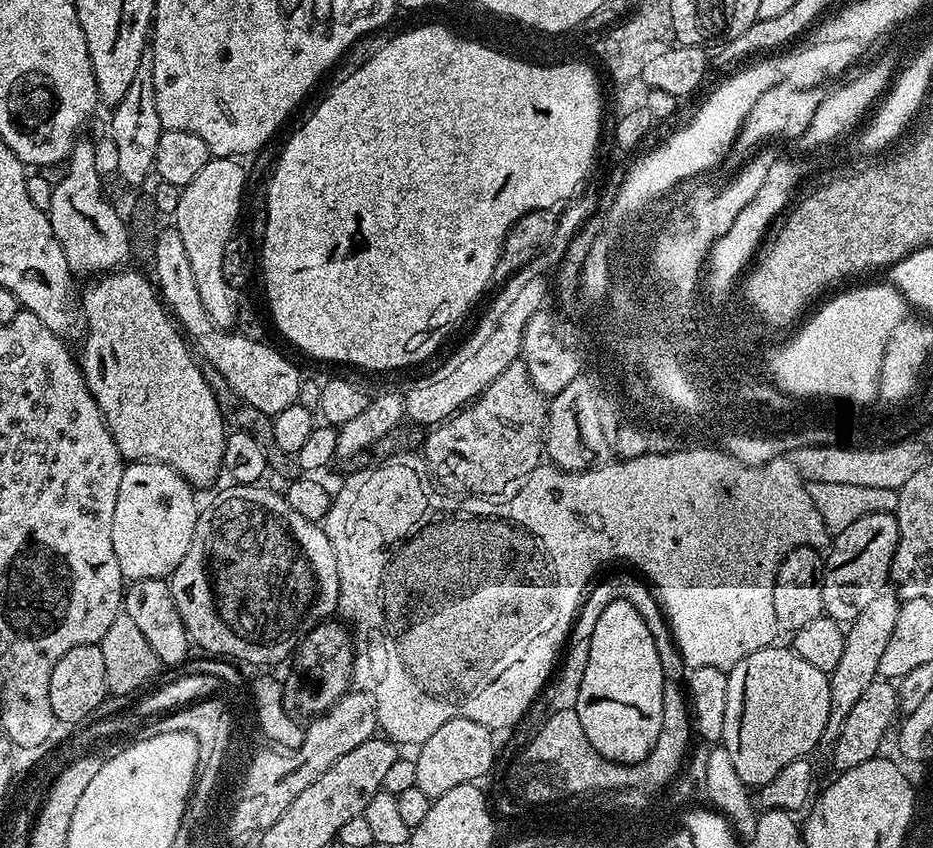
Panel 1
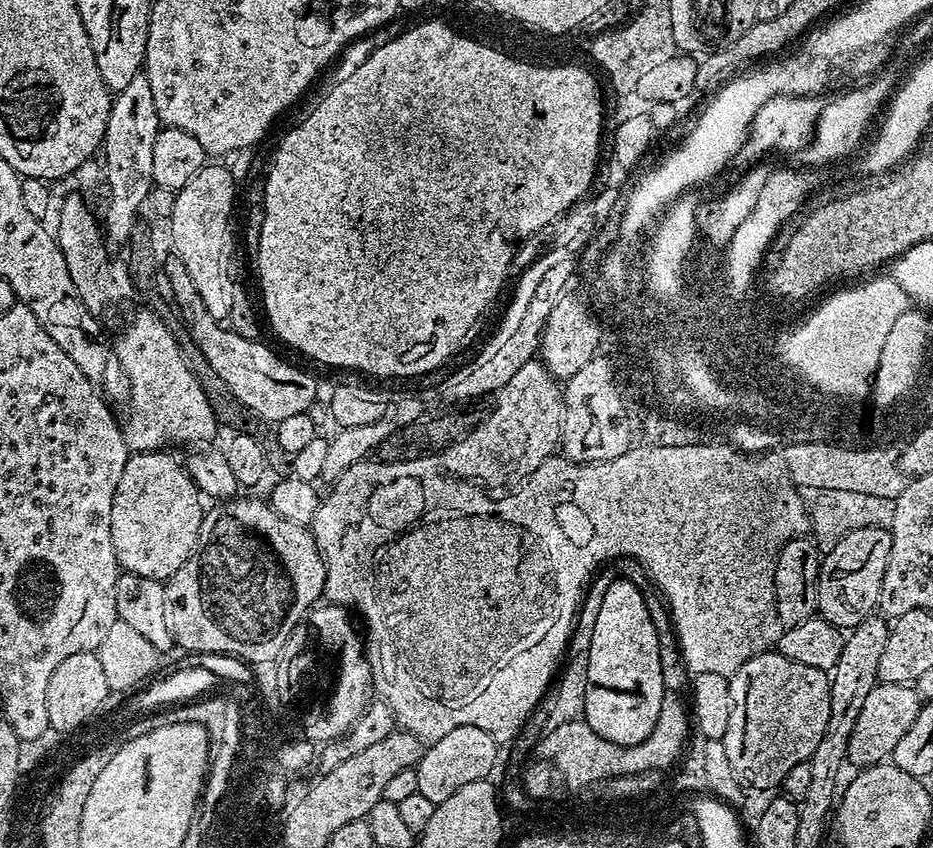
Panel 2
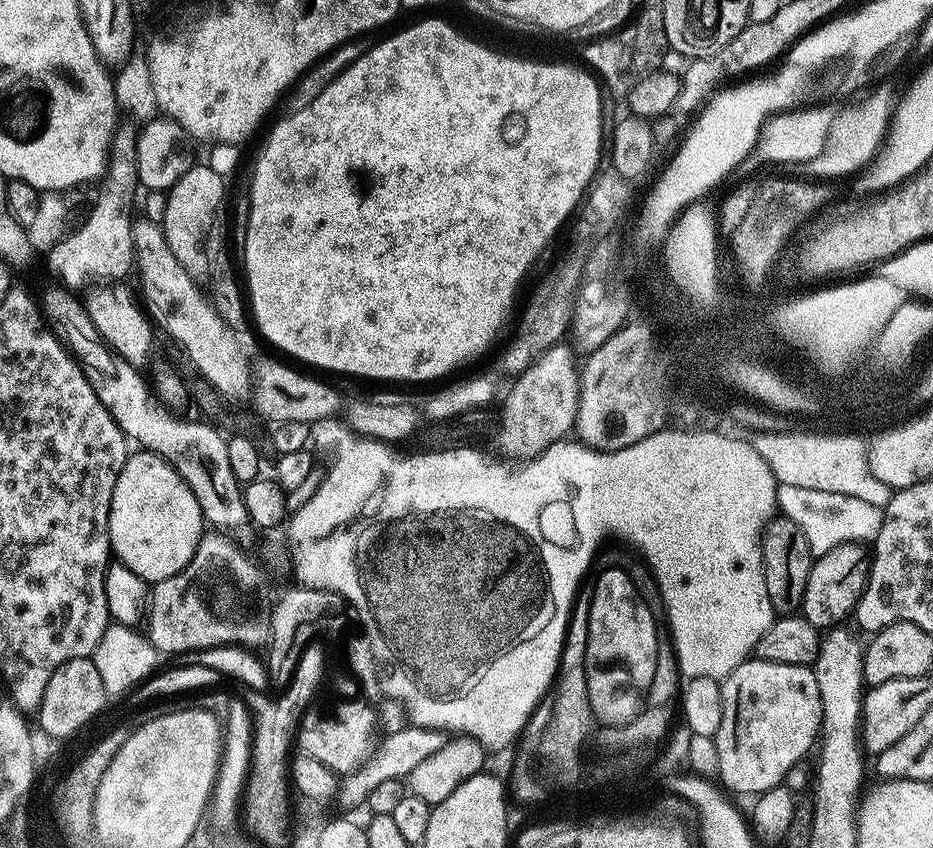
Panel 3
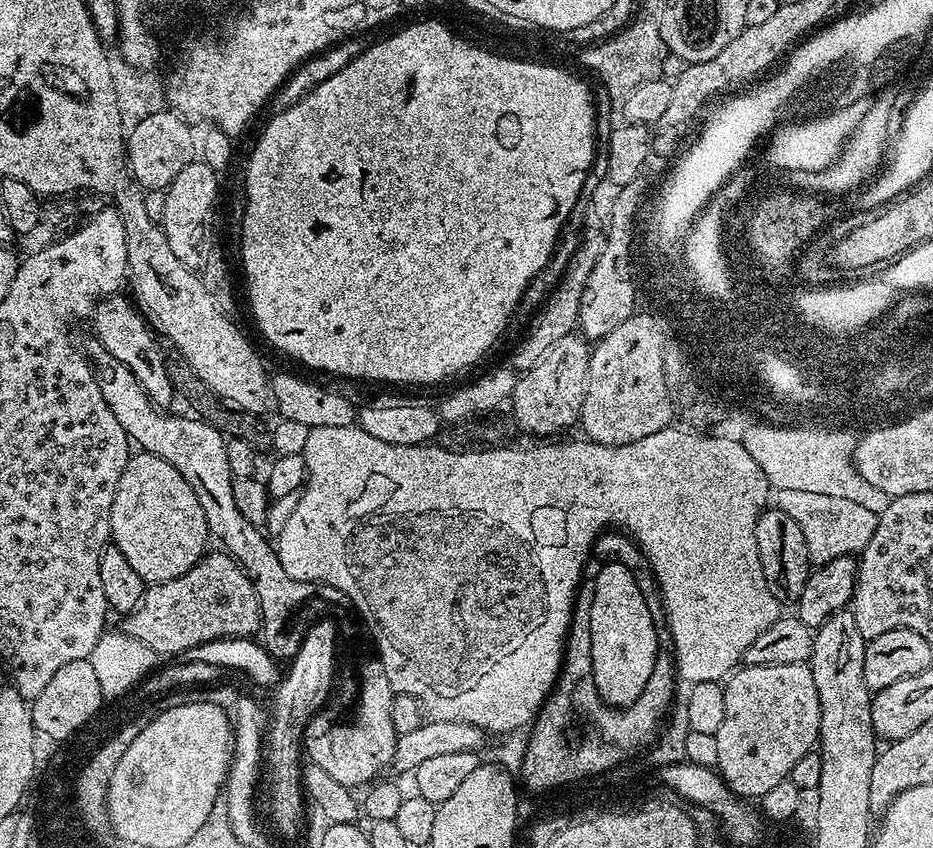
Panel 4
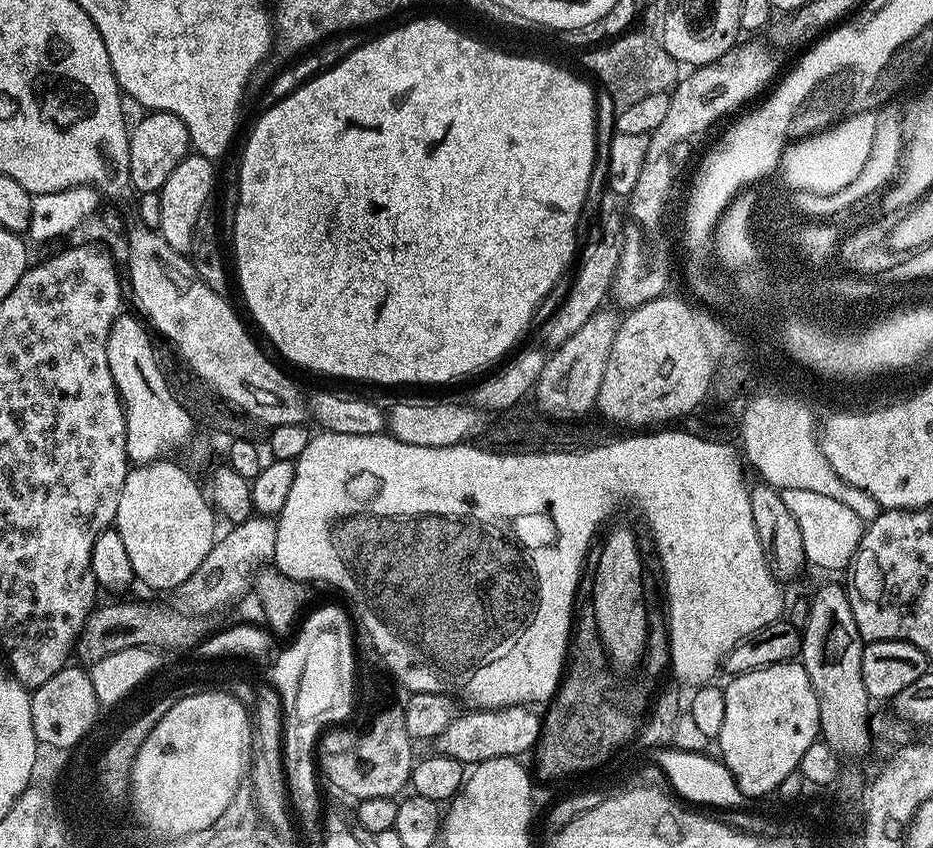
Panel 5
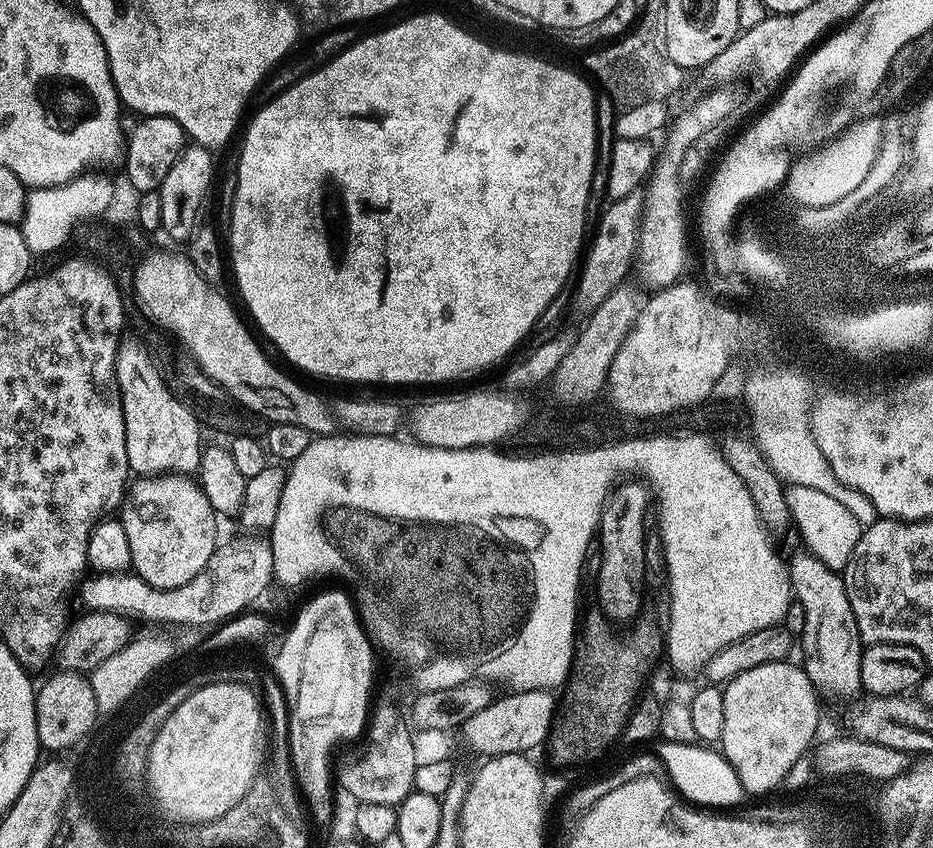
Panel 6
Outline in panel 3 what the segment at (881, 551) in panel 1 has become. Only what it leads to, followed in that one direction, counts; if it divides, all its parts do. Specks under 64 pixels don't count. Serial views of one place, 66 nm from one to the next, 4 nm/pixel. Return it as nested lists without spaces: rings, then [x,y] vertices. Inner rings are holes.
[[[863,543],[843,544],[834,550],[830,550],[824,556],[813,559],[810,578],[806,586],[802,615],[805,620],[815,624],[817,628],[824,630],[829,627],[828,616],[832,622],[844,622],[856,611],[856,604],[864,594],[864,588],[868,585],[870,573],[869,561],[864,561]]]

